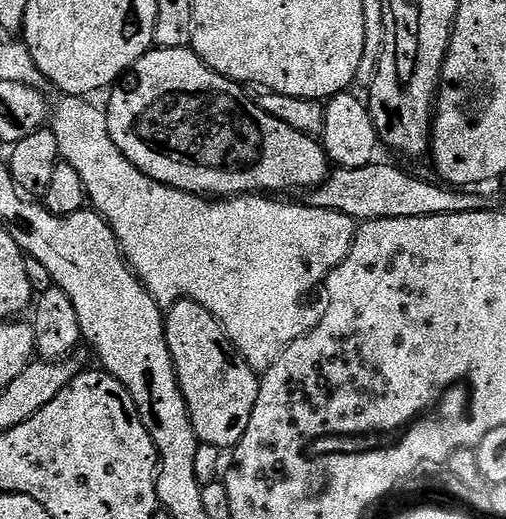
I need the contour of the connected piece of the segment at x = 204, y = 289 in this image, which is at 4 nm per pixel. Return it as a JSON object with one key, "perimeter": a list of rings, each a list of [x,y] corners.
{"perimeter":[[[59,96],[56,99],[56,102],[54,99],[53,109],[49,114],[49,129],[57,136],[60,159],[68,162],[80,174],[81,180],[85,184],[88,203],[113,228],[113,232],[119,241],[119,247],[123,249],[123,257],[127,259],[128,266],[142,280],[144,288],[149,292],[149,296],[153,296],[153,300],[158,306],[170,308],[173,304],[181,301],[182,298],[188,298],[197,304],[201,304],[201,308],[205,308],[205,312],[209,312],[219,321],[221,328],[227,333],[228,340],[235,345],[235,349],[239,351],[240,356],[256,372],[269,369],[281,356],[281,352],[285,352],[285,348],[289,348],[289,344],[293,344],[298,338],[305,336],[314,328],[317,321],[316,311],[311,311],[303,303],[303,297],[314,286],[322,287],[326,283],[327,277],[333,272],[333,268],[337,268],[337,264],[341,264],[341,260],[345,260],[345,256],[349,256],[357,229],[354,218],[345,216],[341,212],[333,212],[325,208],[313,208],[306,204],[294,206],[291,202],[275,202],[279,200],[271,196],[232,196],[222,200],[208,200],[198,194],[186,194],[183,190],[175,190],[171,186],[166,186],[149,176],[145,176],[145,172],[141,172],[136,166],[129,164],[129,160],[125,160],[121,148],[117,148],[113,144],[113,136],[109,136],[106,113],[100,107],[98,110],[91,103],[94,101],[83,96]]]}

